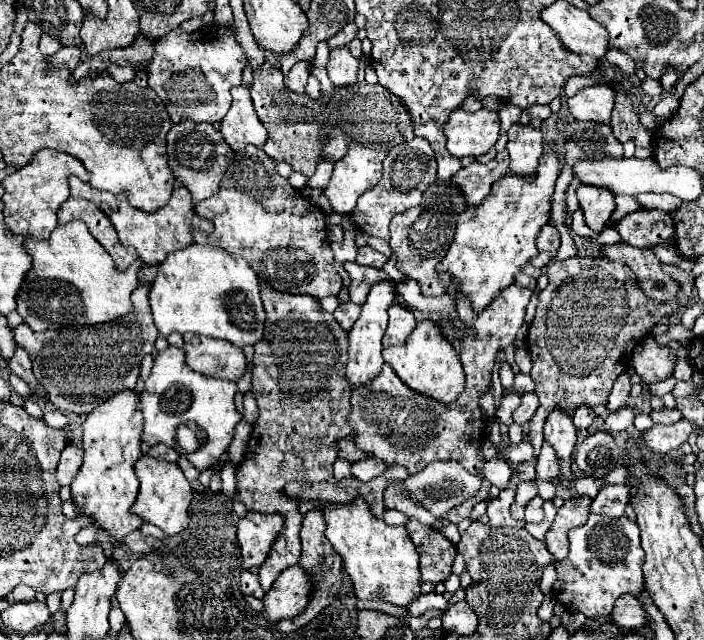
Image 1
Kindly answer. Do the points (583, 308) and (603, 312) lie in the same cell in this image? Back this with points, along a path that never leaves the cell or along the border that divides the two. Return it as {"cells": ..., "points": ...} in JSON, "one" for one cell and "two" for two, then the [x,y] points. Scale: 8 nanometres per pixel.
{"cells":"one","points":[[593,311]]}

